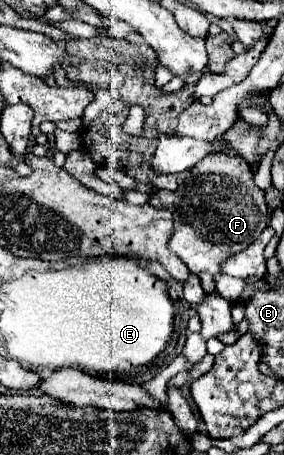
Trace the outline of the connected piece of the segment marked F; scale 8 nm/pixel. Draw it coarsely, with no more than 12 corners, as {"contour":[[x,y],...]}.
{"contour":[[208,154],[174,192],[168,248],[214,294],[214,274],[268,226],[240,156]]}

